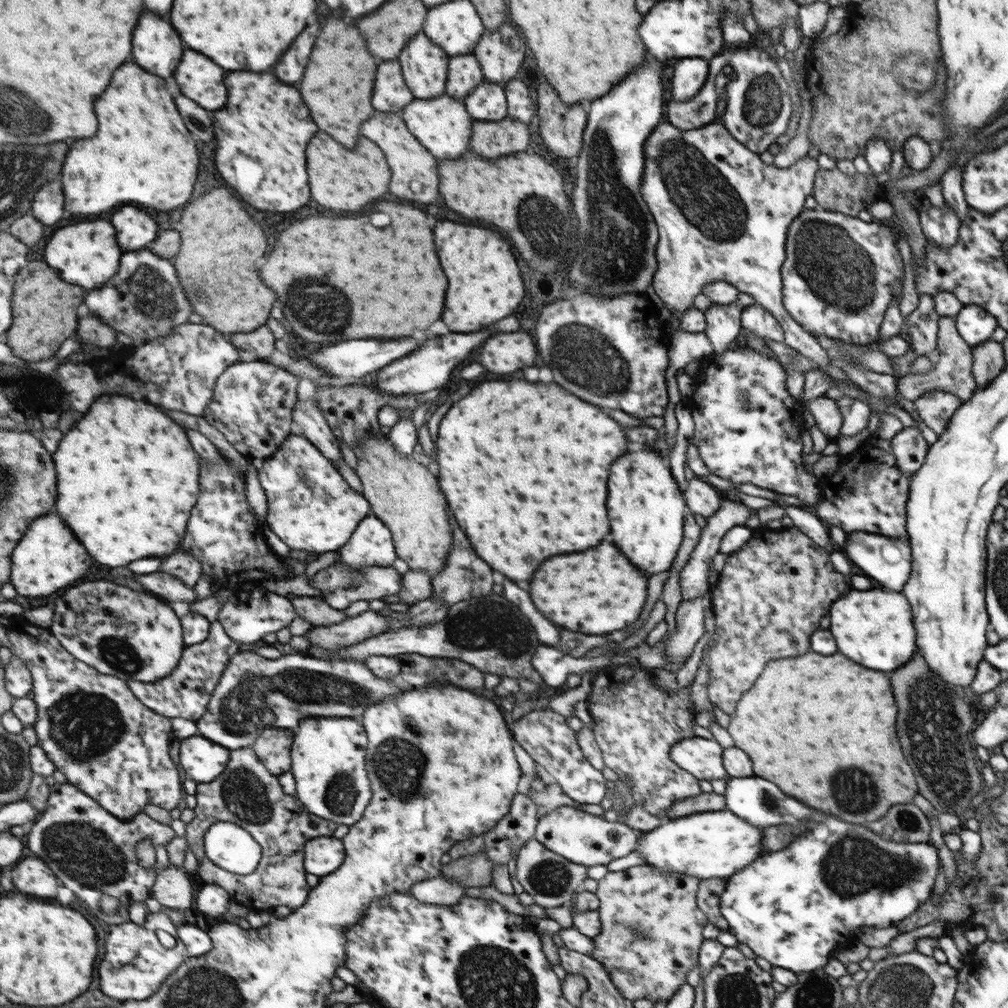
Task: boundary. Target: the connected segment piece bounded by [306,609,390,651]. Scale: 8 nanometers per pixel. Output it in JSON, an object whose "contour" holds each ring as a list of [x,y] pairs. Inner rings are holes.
{"contour":[[[367,609],[333,626],[315,626],[306,637],[312,642],[312,646],[338,651],[383,634],[388,628],[390,622],[383,613]]]}

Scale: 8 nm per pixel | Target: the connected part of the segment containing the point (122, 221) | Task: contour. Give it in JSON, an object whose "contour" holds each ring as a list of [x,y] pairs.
{"contour":[[[121,208],[113,214],[113,226],[117,228],[119,244],[129,250],[143,250],[147,248],[159,234],[159,224],[139,208]]]}

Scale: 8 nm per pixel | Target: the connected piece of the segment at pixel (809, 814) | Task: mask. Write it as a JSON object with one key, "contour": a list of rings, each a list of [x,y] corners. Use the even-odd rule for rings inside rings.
{"contour":[[[757,776],[728,777],[722,795],[725,809],[743,821],[763,829],[786,824],[794,834],[785,848],[765,853],[747,867],[727,877],[724,891],[720,894],[720,913],[728,921],[726,931],[733,934],[738,943],[745,944],[751,949],[757,957],[767,960],[771,966],[794,973],[811,972],[822,968],[828,963],[827,960],[835,948],[843,950],[855,945],[858,941],[857,938],[853,938],[855,928],[887,928],[901,920],[907,921],[909,916],[913,915],[921,904],[926,904],[931,897],[939,864],[934,845],[894,841],[861,825],[847,824],[829,814],[809,810],[805,804],[785,796],[777,786]],[[825,826],[827,836],[823,840],[817,840],[817,836],[823,834],[821,830]]]}

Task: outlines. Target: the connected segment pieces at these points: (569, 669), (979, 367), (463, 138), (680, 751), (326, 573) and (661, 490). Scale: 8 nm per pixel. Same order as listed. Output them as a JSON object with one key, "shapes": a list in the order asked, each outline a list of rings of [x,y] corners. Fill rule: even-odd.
{"shapes":[[[[537,646],[536,650],[531,660],[532,668],[540,673],[542,683],[551,688],[561,687],[569,674],[581,676],[587,672],[598,673],[607,668],[610,661],[609,656],[604,654],[597,657],[571,658],[567,653],[547,646]]],[[[993,340],[979,343],[972,347],[972,377],[978,388],[991,382],[1003,370],[1003,346]]],[[[447,93],[428,99],[413,99],[399,112],[400,116],[405,116],[405,124],[409,124],[409,128],[413,128],[413,136],[417,136],[417,140],[429,152],[433,152],[433,156],[437,158],[449,158],[455,160],[459,158],[465,150],[467,150],[467,140],[472,136],[471,118],[464,103],[454,99]]],[[[693,737],[681,740],[681,744],[673,744],[673,760],[697,780],[717,780],[725,776],[721,748],[714,739]]],[[[334,563],[326,569],[318,571],[310,585],[321,592],[321,598],[325,599],[333,608],[345,610],[349,608],[351,602],[357,600],[377,600],[385,595],[396,594],[402,587],[402,576],[399,575],[392,567],[369,567],[365,566],[352,570],[346,564]]],[[[648,447],[639,454],[621,456],[609,466],[607,478],[607,520],[613,544],[641,568],[645,574],[657,574],[671,566],[675,552],[681,542],[683,522],[683,498],[677,483],[673,482],[669,470],[663,466],[661,457]],[[637,474],[637,476],[619,476]]]]}

